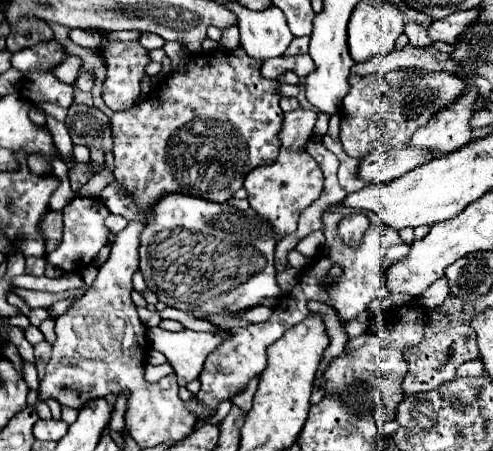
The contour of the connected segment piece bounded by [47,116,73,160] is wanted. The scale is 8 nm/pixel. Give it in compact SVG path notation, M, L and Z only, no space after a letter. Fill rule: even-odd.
M47 116L47 128L51 130L53 140L55 140L59 152L65 156L65 160L71 160L71 156L73 156L73 142L71 142L71 136L69 136L65 124L63 122L57 122L51 116Z

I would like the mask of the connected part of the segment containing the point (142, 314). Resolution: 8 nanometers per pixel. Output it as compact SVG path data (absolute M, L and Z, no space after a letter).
M137 308L139 318L143 320L145 326L159 326L161 322L161 312L159 310L149 310L149 308Z

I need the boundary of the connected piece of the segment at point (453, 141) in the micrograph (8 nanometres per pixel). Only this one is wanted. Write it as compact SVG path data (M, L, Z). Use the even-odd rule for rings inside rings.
M465 96L465 100L457 100L453 108L443 108L437 112L437 116L431 116L427 126L419 128L411 140L409 146L421 146L421 148L433 148L435 152L453 152L461 146L465 146L471 140L471 116L473 116L475 104L473 96Z

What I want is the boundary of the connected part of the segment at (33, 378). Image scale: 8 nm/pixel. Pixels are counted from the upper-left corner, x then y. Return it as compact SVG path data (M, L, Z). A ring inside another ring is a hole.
M23 364L23 380L31 390L39 390L39 380L37 380L37 370L33 370L33 364Z

